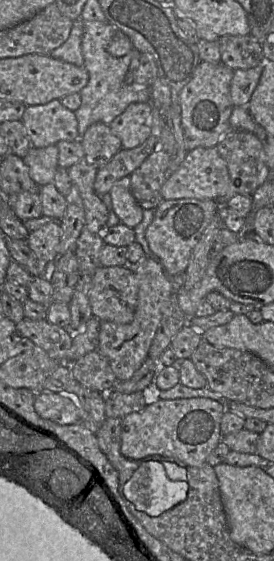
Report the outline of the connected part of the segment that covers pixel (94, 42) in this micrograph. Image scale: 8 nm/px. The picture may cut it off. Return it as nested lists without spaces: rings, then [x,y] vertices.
[[[83,21],[84,33],[82,37],[83,67],[87,70],[89,80],[87,85],[80,90],[80,107],[74,111],[78,122],[79,139],[88,127],[96,122],[109,125],[117,116],[125,111],[132,103],[150,102],[151,88],[141,85],[126,85],[124,77],[128,71],[130,62],[136,54],[132,48],[125,56],[114,57],[107,51],[107,46],[120,31],[116,26],[105,21]]]

